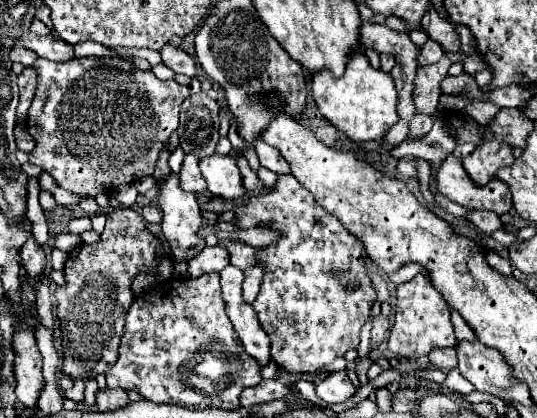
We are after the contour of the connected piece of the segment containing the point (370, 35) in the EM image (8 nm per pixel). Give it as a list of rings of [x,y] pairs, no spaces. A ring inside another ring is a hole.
[[[362,22],[360,44],[364,48],[394,54],[396,66],[392,68],[390,76],[398,92],[398,114],[404,120],[412,120],[416,114],[416,108],[412,102],[412,88],[414,88],[414,78],[416,78],[418,46],[410,40],[406,32],[394,32],[388,26],[380,26],[372,22]]]

